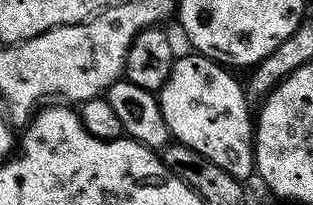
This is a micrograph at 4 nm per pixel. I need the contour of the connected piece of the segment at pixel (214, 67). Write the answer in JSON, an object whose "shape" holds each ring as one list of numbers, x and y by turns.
{"shape":[[188,51,185,57,184,54,177,56,170,71,170,79,166,79,158,96,162,115,166,115,169,134,179,144,198,151,198,155,206,155,206,159,230,171,230,175,248,179,248,176,253,176,256,167,254,113,248,110,249,98,245,86,241,82,239,85,231,75,217,61]]}

